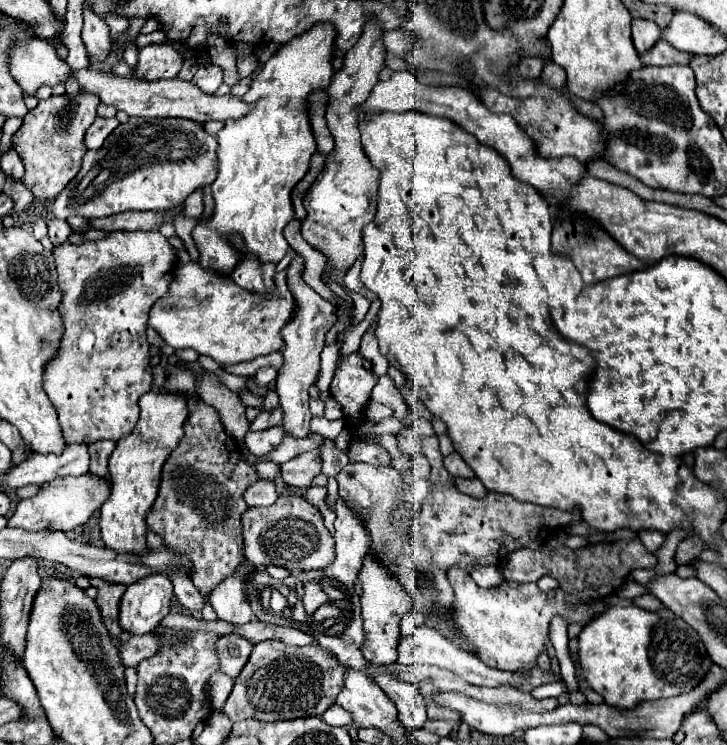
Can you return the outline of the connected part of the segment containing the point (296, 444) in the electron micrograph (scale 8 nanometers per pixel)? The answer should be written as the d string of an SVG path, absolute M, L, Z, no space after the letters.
M310 434L306 438L294 438L294 436L288 436L282 440L280 448L276 448L276 452L272 452L272 456L264 456L264 458L256 458L252 456L248 450L246 450L246 460L250 462L258 462L258 460L272 460L276 464L282 464L286 460L290 460L292 456L298 456L300 452L308 452L308 450L314 450L318 448L322 442L322 436L318 434Z

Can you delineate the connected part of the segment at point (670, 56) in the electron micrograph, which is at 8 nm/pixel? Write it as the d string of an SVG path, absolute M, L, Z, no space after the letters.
M658 40L648 52L640 54L642 64L646 66L672 66L672 64L688 64L692 56L684 54L684 52L676 52L676 48L672 48L670 44L664 44L664 40Z

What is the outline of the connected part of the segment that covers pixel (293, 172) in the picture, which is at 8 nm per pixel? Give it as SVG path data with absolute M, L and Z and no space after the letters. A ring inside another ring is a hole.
M314 24L304 36L298 36L296 40L284 44L264 64L262 72L250 84L250 90L244 94L244 102L256 104L254 110L238 120L226 120L226 126L218 132L218 176L210 186L214 198L214 212L210 216L198 218L198 224L192 230L194 244L200 252L198 264L202 268L214 270L216 274L228 278L242 260L244 252L254 254L260 264L278 264L288 252L288 242L284 240L282 230L294 218L290 192L308 172L310 156L316 150L306 112L306 96L314 88L328 88L332 76L332 46L334 32L330 24ZM236 232L244 240L244 252L240 252L240 248L236 248L230 240Z

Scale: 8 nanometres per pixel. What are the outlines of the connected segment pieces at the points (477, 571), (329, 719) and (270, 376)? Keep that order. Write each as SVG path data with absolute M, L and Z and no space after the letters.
M480 564L480 566L476 566L476 568L470 570L470 576L482 588L496 586L496 584L504 582L504 576L502 576L502 570L500 570L498 564Z
M334 704L328 708L322 715L321 719L331 726L348 726L352 722L349 712L346 712L340 706Z
M266 366L266 368L260 368L260 370L256 372L254 380L256 380L256 386L258 386L258 388L264 388L264 386L268 386L270 382L274 382L276 376L278 376L278 372L276 372L272 366Z

